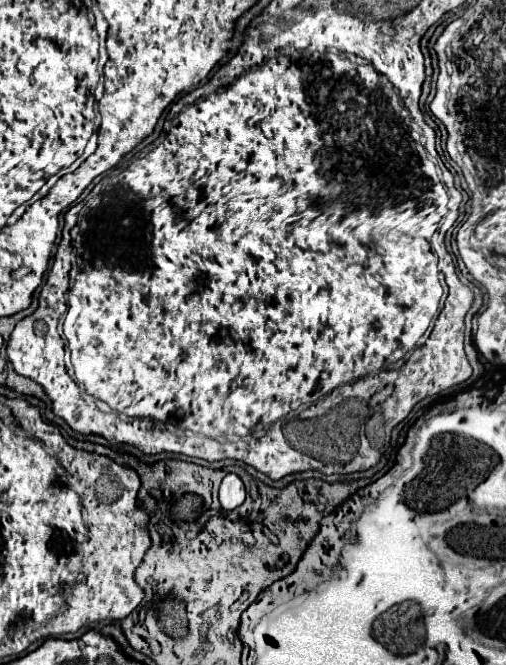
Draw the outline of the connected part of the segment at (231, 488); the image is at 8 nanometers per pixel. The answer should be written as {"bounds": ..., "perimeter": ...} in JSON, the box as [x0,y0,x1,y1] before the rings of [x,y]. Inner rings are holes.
{"bounds":[219,473,245,511],"perimeter":[[[235,473],[225,475],[225,479],[221,481],[221,487],[219,487],[219,503],[221,503],[221,509],[223,511],[233,511],[243,501],[245,501],[245,487],[243,487],[241,479]]]}

